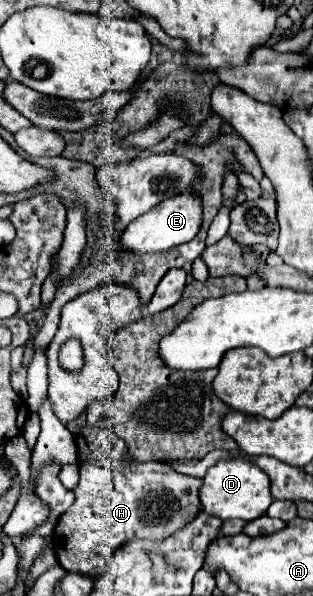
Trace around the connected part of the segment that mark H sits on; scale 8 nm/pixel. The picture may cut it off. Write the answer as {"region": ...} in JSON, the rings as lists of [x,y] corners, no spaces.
{"region":[[[84,426],[82,432],[76,436],[78,442],[78,462],[80,462],[80,480],[74,488],[74,504],[58,518],[54,528],[52,544],[58,558],[58,564],[66,572],[80,572],[92,578],[102,576],[106,572],[106,564],[110,564],[110,556],[122,544],[130,540],[146,538],[146,540],[164,540],[174,532],[182,530],[186,522],[200,512],[200,498],[198,490],[202,486],[200,478],[184,476],[162,462],[144,462],[144,464],[126,464],[126,444],[114,432],[106,428]]]}

